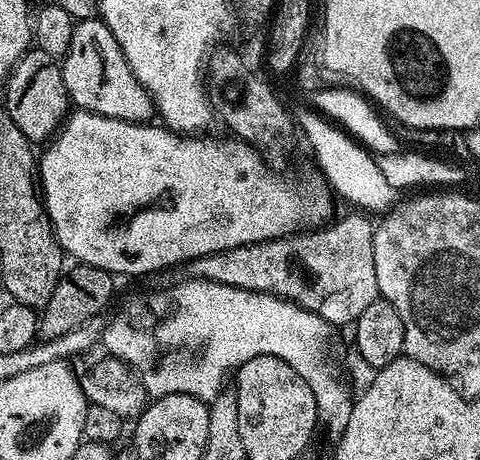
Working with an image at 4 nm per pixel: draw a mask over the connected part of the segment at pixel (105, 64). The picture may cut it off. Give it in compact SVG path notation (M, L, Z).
M101 17L83 18L73 23L70 31L70 43L66 57L61 59L62 75L66 95L77 109L87 110L100 116L108 116L125 122L146 122L149 114L155 113L154 101L146 93L146 89L136 80L132 68L128 68L128 60L116 44L116 36L102 22Z

